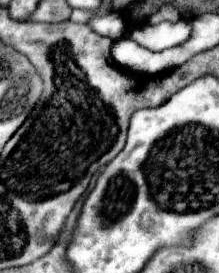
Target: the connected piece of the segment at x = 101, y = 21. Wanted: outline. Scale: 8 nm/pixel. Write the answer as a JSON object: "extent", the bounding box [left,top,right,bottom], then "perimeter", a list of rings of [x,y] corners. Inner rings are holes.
{"extent":[90,17,126,39],"perimeter":[[[94,17],[90,21],[90,27],[96,33],[100,33],[104,37],[112,37],[112,39],[122,37],[124,35],[124,29],[126,29],[122,17]]]}

